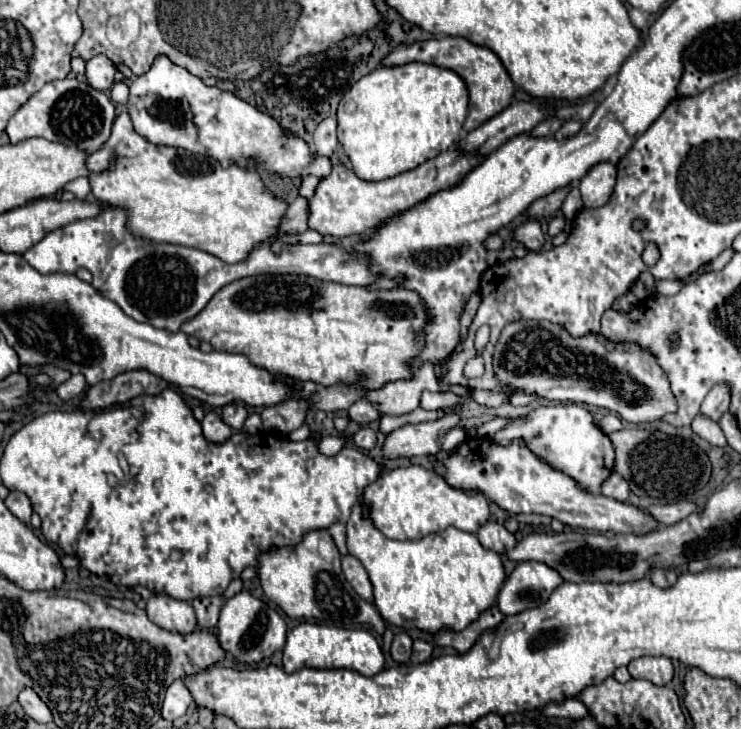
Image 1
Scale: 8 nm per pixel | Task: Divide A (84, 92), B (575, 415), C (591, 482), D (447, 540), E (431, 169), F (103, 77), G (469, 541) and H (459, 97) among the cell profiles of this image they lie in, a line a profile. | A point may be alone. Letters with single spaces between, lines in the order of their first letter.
A
B C
D G
E
F
H

